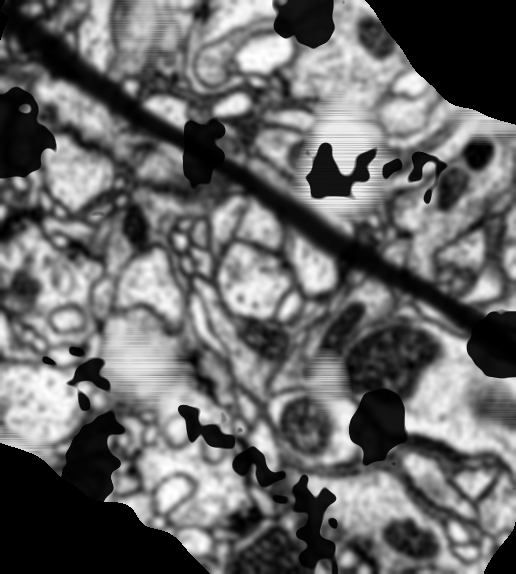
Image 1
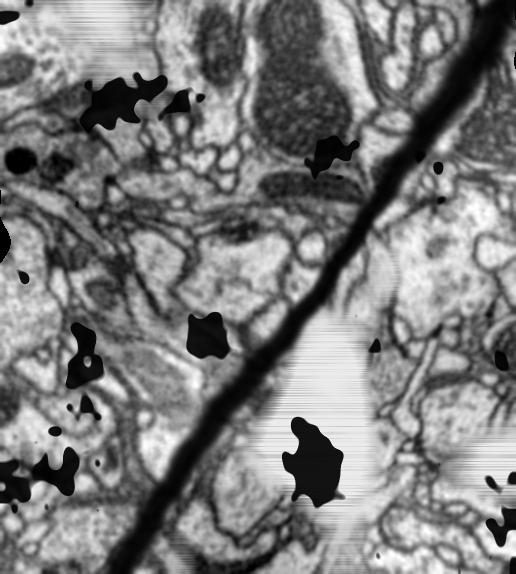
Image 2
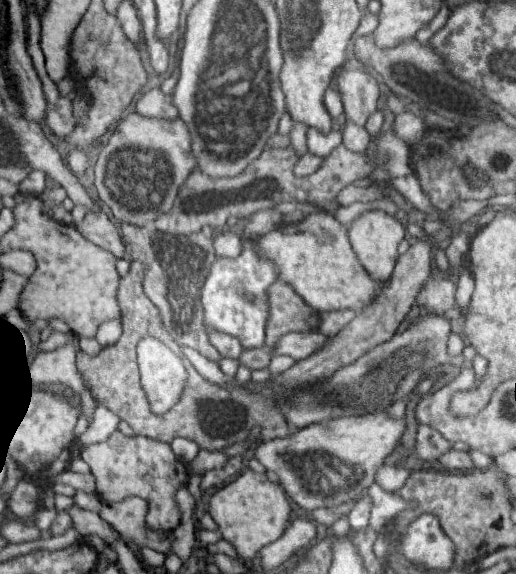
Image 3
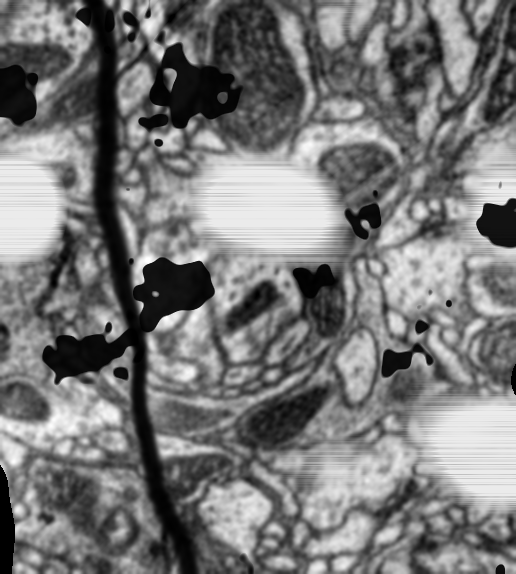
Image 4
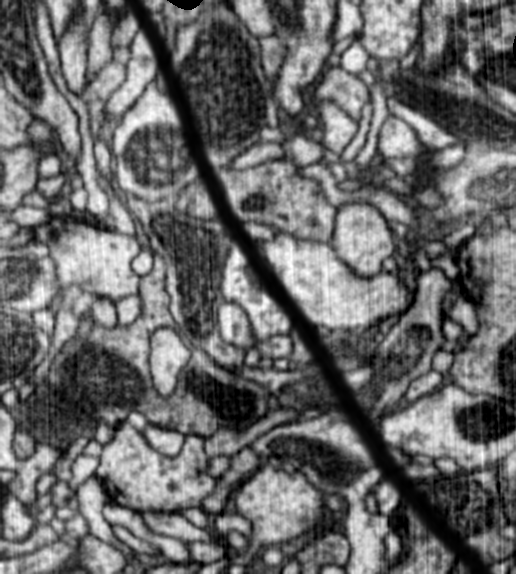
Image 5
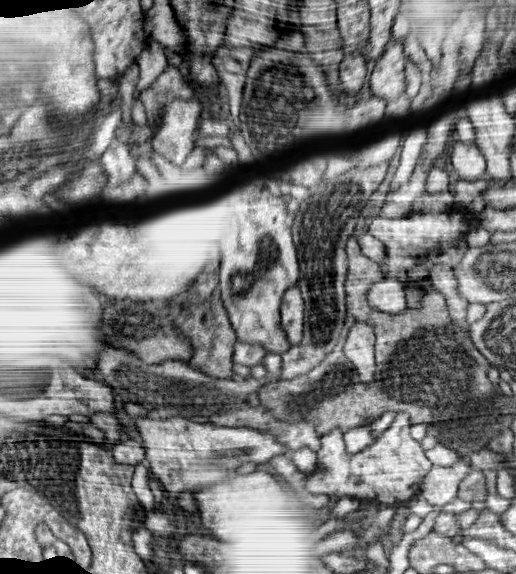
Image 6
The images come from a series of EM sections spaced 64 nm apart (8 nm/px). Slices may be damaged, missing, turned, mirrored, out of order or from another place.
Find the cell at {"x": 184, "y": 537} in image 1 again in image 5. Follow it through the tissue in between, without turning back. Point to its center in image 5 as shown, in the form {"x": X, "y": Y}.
{"x": 19, "y": 166}

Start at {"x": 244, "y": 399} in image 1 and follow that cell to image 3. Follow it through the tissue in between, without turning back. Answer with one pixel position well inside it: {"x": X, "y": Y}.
{"x": 96, "y": 228}

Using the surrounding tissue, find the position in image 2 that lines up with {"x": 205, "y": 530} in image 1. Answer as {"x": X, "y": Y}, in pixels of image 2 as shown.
{"x": 514, "y": 207}

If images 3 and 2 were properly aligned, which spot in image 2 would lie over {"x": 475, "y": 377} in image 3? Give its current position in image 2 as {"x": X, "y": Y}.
{"x": 51, "y": 372}

